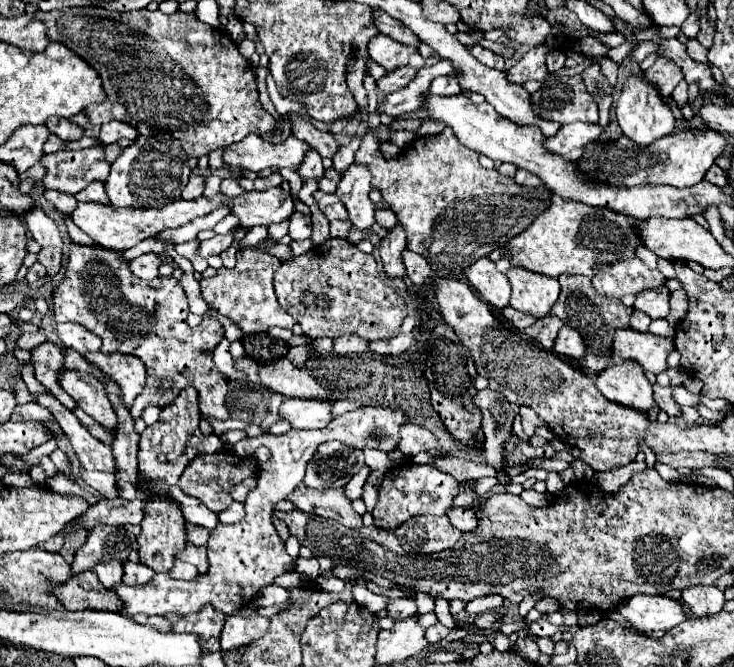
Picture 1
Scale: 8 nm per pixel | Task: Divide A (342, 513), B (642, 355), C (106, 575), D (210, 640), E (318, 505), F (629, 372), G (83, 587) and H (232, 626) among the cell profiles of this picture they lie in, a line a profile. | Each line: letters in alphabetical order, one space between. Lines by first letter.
A E
B
C
D
F
G
H

